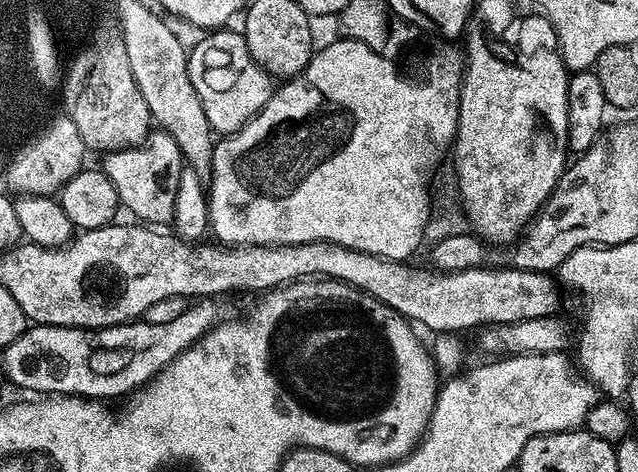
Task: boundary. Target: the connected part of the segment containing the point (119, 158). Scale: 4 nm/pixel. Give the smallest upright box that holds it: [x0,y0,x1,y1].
[100,130,184,225]

